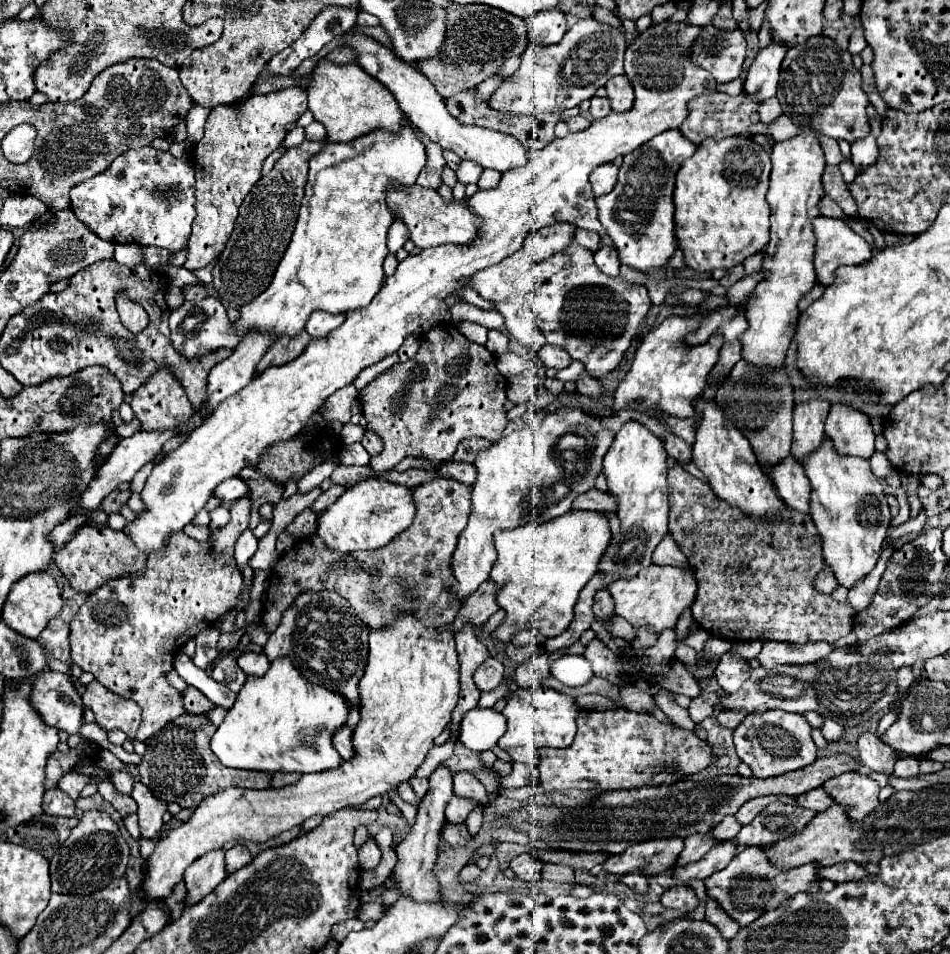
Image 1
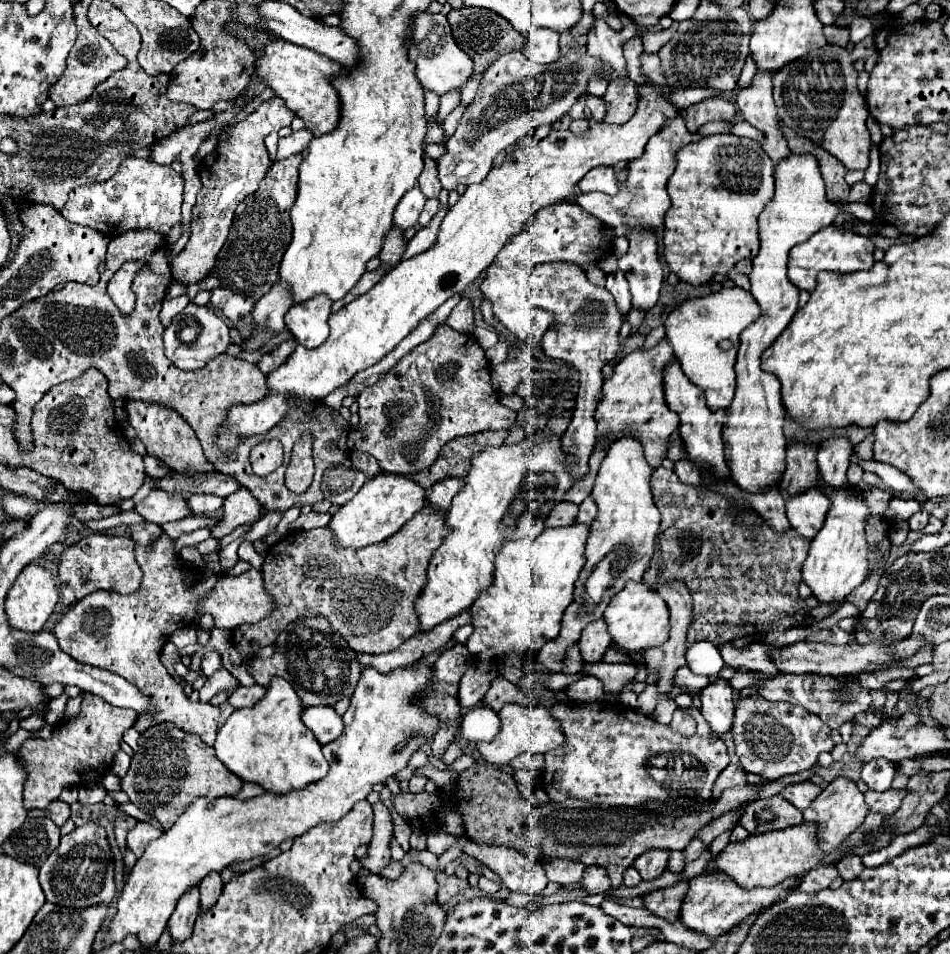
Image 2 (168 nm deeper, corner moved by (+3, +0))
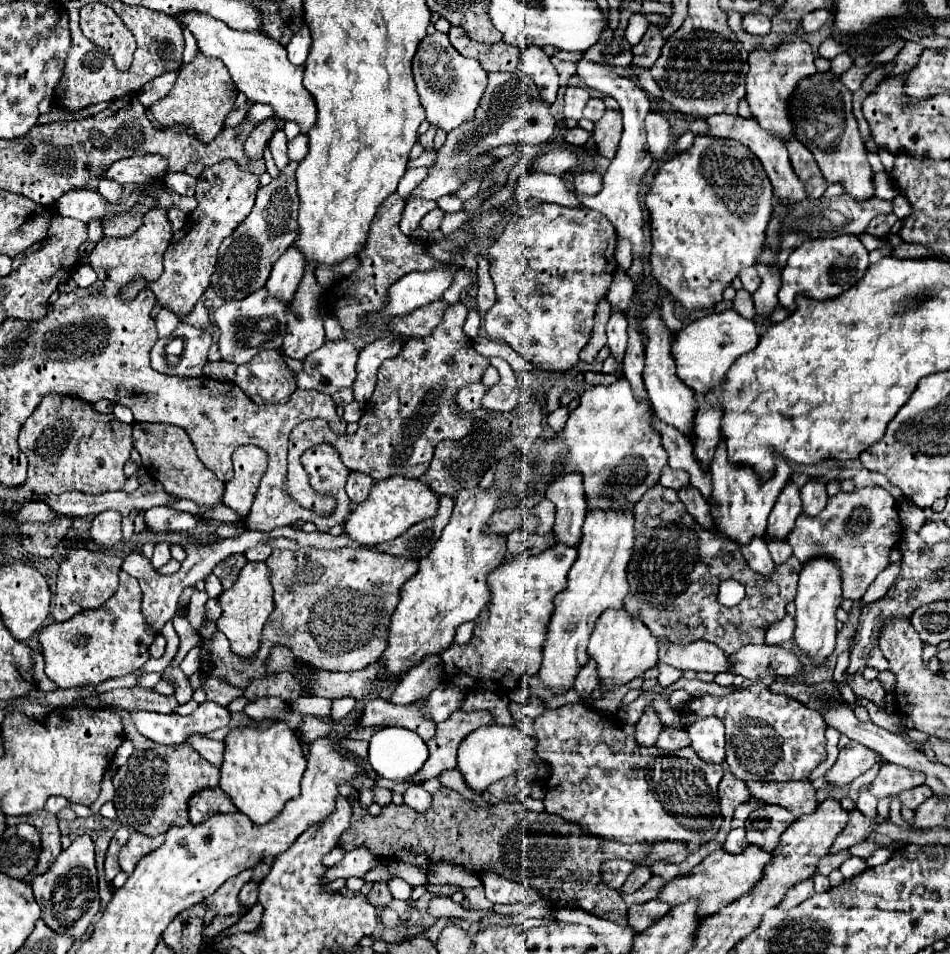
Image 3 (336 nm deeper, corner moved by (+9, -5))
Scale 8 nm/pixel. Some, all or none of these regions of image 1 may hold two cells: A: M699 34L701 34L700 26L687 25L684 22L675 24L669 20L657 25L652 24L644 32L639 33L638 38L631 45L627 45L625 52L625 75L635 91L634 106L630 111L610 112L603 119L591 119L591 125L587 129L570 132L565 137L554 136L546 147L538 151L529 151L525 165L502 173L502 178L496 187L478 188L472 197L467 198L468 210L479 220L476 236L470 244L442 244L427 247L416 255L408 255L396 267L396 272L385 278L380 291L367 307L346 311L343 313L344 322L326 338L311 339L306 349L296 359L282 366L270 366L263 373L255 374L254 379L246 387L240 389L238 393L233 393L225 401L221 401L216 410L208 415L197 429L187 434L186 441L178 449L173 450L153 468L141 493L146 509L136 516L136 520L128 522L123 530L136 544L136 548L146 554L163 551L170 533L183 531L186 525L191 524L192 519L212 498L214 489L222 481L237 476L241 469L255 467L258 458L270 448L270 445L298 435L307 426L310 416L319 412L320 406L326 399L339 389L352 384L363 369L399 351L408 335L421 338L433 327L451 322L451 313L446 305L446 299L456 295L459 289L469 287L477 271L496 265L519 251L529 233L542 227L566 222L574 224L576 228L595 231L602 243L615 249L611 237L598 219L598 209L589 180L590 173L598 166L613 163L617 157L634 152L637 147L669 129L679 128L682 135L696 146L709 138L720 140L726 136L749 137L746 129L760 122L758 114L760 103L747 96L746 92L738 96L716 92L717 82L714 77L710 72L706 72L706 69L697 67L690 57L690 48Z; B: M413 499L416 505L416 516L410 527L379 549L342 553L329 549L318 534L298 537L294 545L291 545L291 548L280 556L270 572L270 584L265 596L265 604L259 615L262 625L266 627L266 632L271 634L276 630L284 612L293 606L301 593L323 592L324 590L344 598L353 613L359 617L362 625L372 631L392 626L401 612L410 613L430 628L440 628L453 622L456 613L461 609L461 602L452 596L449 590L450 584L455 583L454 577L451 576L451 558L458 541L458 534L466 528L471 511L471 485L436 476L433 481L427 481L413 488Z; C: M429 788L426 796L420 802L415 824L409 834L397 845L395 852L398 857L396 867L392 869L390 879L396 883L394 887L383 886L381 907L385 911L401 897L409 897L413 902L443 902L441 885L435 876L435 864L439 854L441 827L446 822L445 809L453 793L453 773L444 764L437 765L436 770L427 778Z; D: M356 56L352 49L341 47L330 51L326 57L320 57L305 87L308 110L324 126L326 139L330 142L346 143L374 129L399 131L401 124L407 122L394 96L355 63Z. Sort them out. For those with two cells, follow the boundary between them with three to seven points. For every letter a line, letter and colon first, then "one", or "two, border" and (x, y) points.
A: two, border (714, 90), (697, 95), (686, 106), (686, 118), (679, 127)
B: one
C: one
D: two, border (326, 58), (339, 63), (354, 63)

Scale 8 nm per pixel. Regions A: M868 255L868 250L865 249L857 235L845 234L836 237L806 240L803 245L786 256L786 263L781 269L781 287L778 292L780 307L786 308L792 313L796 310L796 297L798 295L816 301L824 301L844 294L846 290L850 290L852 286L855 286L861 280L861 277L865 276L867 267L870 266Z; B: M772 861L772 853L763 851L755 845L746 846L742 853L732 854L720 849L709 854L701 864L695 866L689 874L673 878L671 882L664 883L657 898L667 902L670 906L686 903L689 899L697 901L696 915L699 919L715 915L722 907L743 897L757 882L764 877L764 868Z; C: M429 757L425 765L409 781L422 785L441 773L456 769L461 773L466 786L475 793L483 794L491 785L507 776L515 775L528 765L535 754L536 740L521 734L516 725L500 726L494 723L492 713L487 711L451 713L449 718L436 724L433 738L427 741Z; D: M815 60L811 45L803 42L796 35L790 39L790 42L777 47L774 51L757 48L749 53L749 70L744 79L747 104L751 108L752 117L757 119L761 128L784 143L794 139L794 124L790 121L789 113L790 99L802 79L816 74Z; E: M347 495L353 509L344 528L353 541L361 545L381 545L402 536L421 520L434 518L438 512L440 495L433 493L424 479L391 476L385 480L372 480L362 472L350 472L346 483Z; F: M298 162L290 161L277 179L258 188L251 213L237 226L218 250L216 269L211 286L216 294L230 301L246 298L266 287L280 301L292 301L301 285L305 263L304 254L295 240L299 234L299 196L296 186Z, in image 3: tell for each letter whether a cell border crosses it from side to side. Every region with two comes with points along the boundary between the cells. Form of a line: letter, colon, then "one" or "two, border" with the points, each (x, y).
A: one
B: one
C: two, border (493, 723), (480, 725), (473, 729), (460, 742), (456, 749), (456, 768)
D: one
E: two, border (374, 481), (368, 496), (353, 506)
F: two, border (294, 243), (272, 264), (270, 274), (264, 284), (265, 286)

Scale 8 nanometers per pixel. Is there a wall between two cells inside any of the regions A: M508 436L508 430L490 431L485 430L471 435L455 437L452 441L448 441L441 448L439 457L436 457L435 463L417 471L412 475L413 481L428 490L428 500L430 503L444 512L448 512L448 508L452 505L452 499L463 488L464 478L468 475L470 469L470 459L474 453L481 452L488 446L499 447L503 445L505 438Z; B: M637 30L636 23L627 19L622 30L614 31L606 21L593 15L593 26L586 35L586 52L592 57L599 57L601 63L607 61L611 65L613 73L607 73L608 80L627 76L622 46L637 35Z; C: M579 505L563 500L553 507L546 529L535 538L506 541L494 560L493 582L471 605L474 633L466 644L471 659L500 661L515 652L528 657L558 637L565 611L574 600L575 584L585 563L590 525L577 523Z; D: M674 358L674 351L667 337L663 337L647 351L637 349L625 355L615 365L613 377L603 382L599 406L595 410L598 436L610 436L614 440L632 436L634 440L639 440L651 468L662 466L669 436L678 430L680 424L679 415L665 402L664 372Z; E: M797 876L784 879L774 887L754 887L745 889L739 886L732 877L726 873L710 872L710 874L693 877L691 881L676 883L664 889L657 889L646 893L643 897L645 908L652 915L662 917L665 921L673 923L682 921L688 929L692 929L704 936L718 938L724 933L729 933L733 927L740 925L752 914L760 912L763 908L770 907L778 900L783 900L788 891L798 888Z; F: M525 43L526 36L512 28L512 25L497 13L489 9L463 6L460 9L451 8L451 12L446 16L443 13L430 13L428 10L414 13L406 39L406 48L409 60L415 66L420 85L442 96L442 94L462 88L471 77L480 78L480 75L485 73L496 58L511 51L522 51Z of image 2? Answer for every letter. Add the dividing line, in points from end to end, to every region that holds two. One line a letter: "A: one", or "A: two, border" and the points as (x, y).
A: two, border (463, 478), (459, 476), (446, 476), (438, 480), (428, 490)
B: one
C: two, border (576, 522), (561, 526), (546, 528)
D: one
E: two, border (688, 883), (688, 889), (682, 900), (678, 919)
F: two, border (446, 15), (454, 42), (473, 62), (472, 76)

